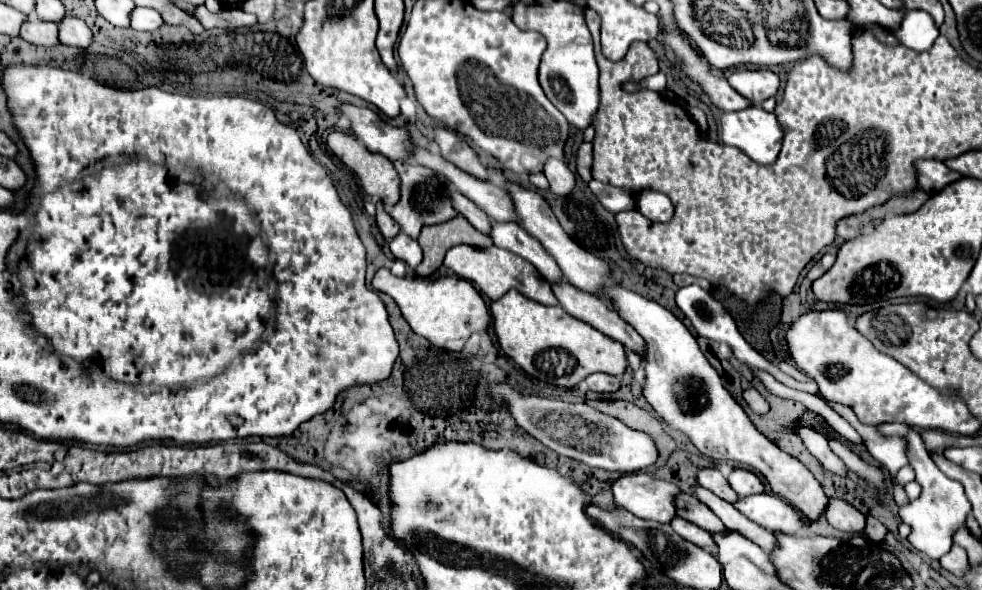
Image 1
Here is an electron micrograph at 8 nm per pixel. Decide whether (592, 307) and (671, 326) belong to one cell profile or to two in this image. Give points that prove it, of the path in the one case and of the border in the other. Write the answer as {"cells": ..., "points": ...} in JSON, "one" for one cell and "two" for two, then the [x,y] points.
{"cells":"two","points":[[612,307],[620,315],[620,318],[623,318],[630,326],[633,326],[634,330],[646,341],[643,359]]}

